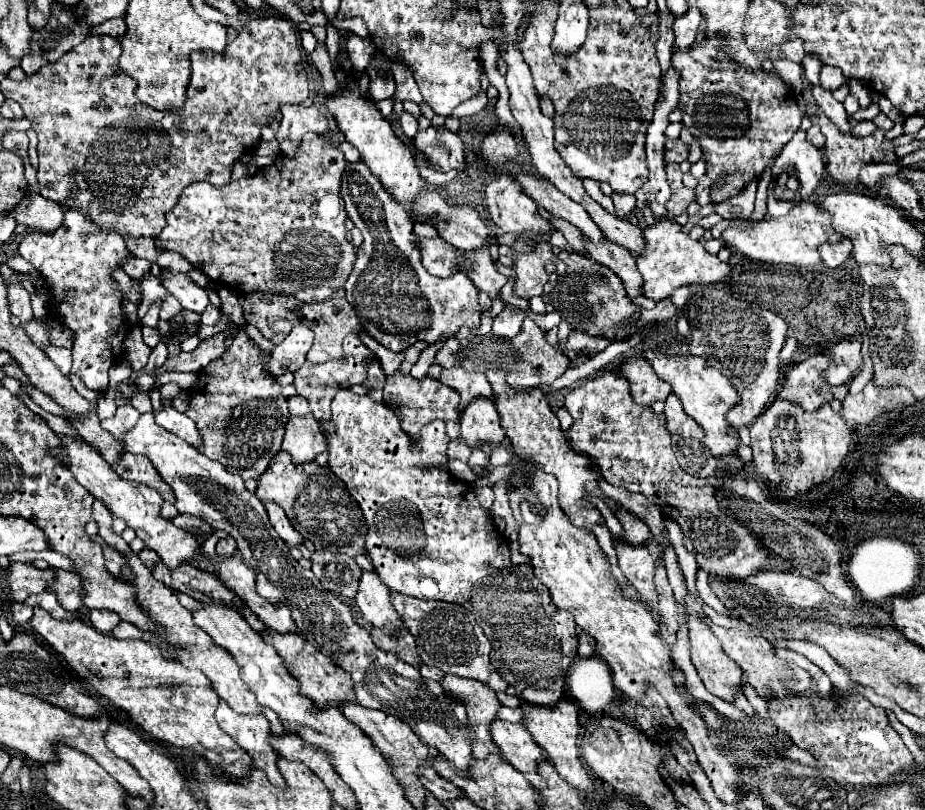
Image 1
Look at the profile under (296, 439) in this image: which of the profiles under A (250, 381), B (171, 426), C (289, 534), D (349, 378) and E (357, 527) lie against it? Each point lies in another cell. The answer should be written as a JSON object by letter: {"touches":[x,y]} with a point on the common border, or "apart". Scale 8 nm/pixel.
{"A":{"touches":[286,422]},"B":"apart","C":"apart","D":{"touches":[312,412]},"E":{"touches":[292,460]}}

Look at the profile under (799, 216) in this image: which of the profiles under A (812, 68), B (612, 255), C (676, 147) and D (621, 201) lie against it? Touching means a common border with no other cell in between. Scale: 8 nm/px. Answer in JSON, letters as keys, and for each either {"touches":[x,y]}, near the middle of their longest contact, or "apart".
{"A":"apart","B":"apart","C":"apart","D":"apart"}

